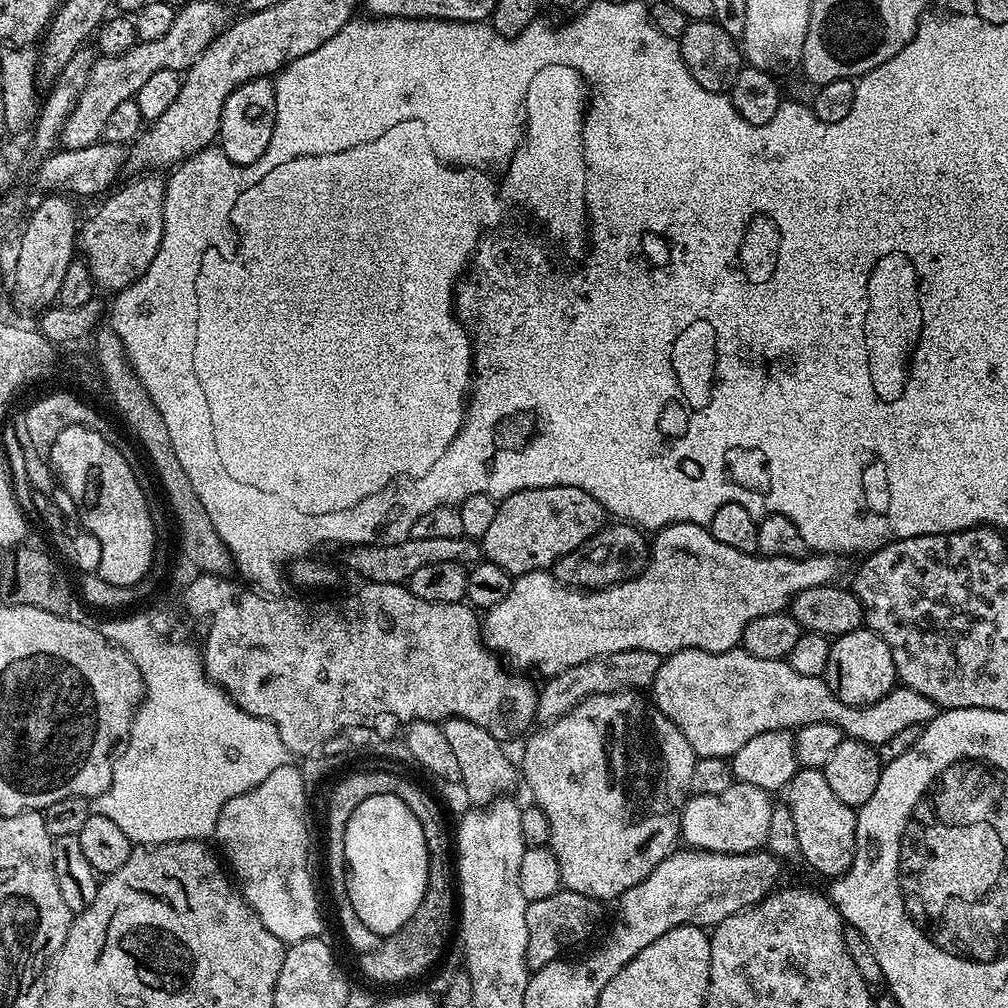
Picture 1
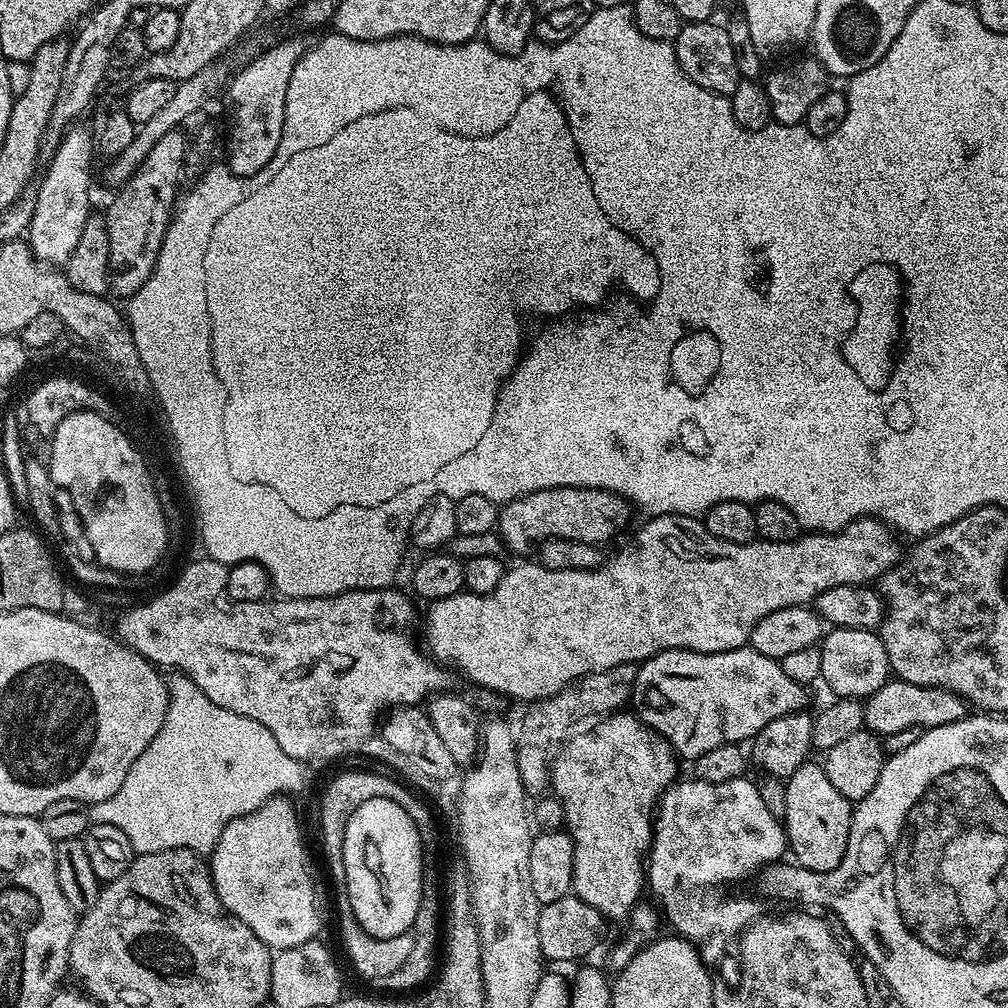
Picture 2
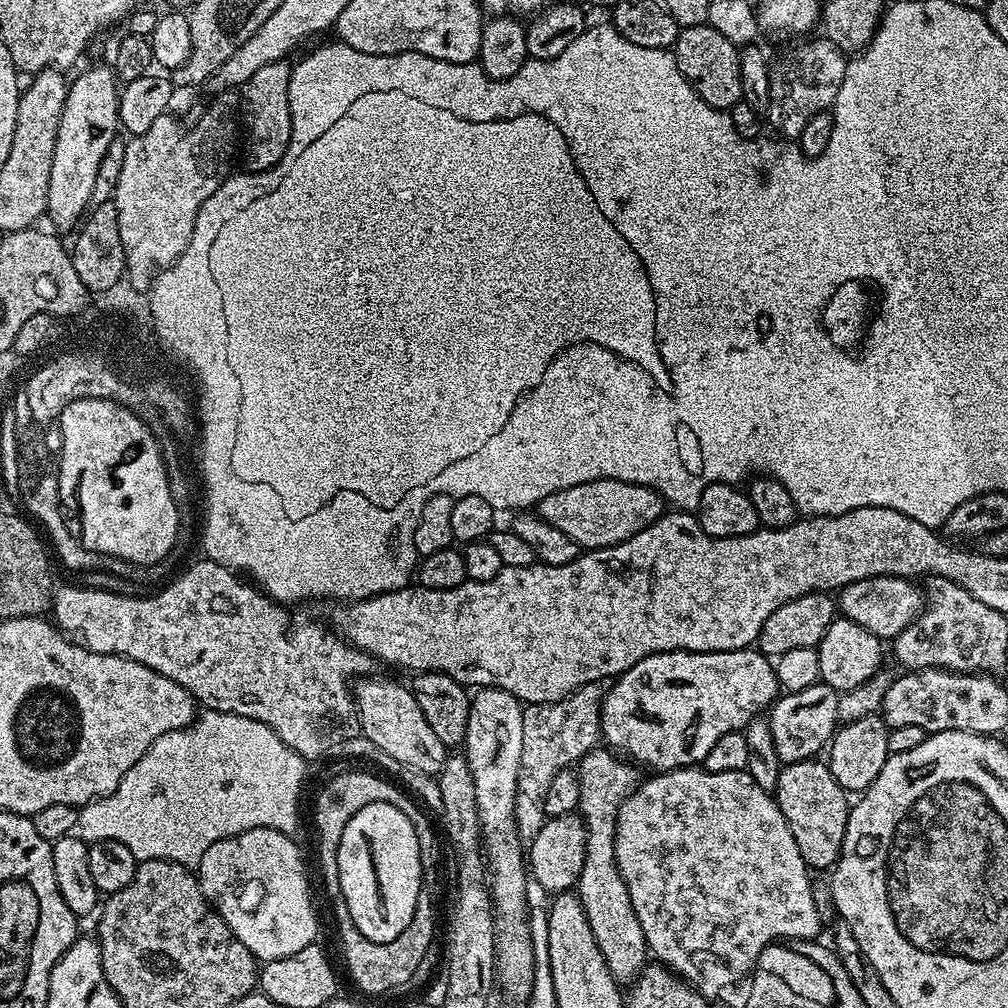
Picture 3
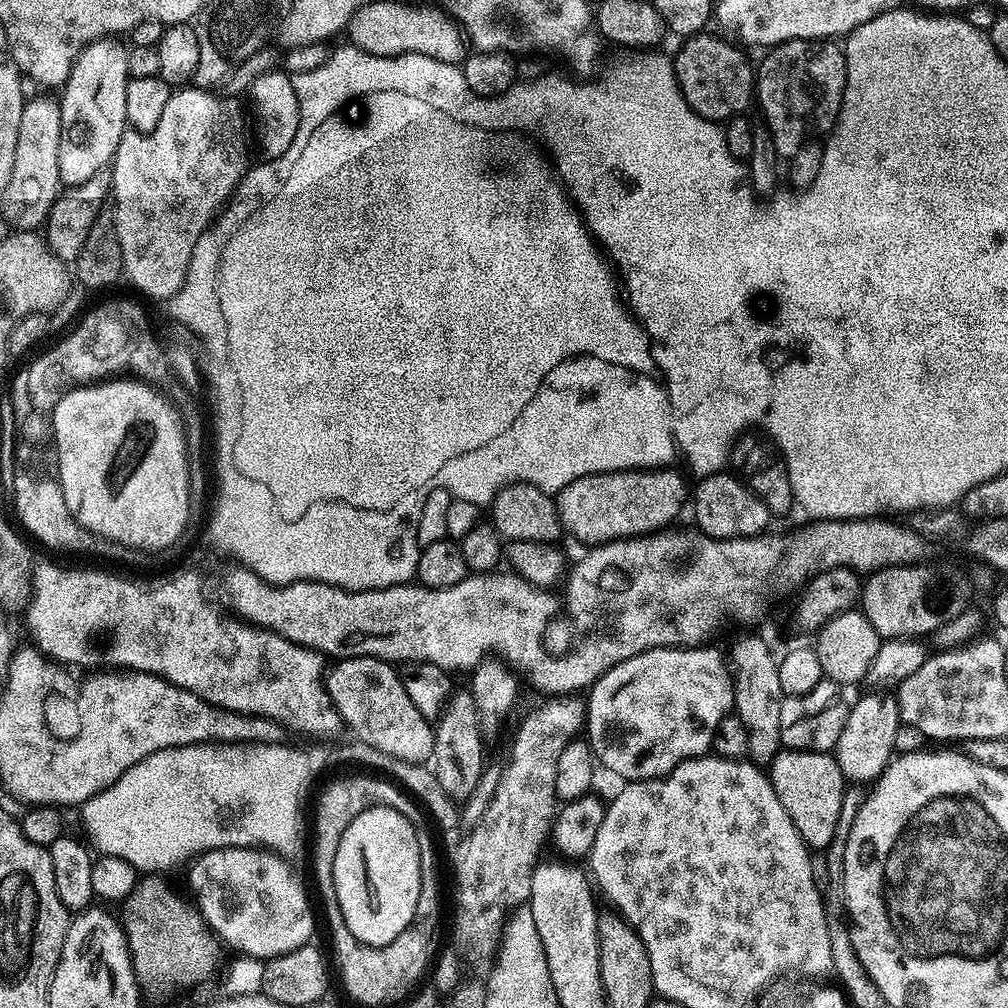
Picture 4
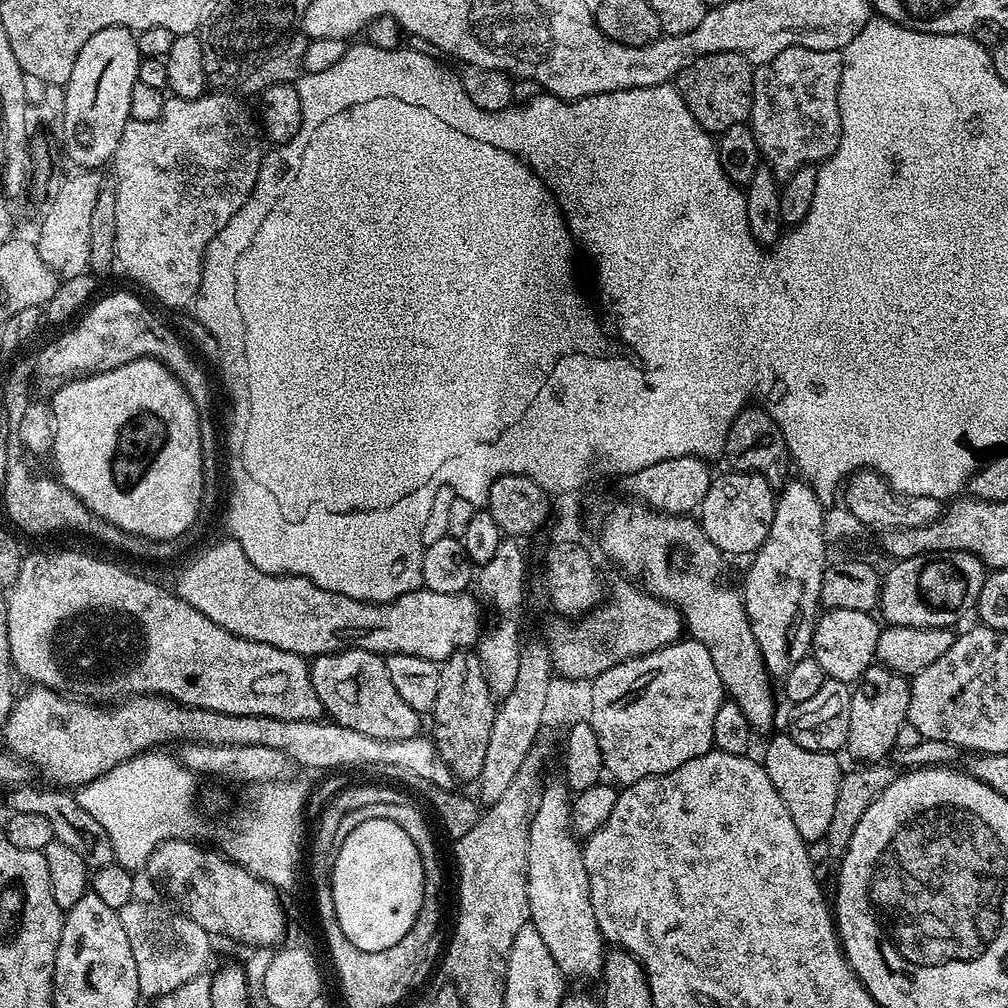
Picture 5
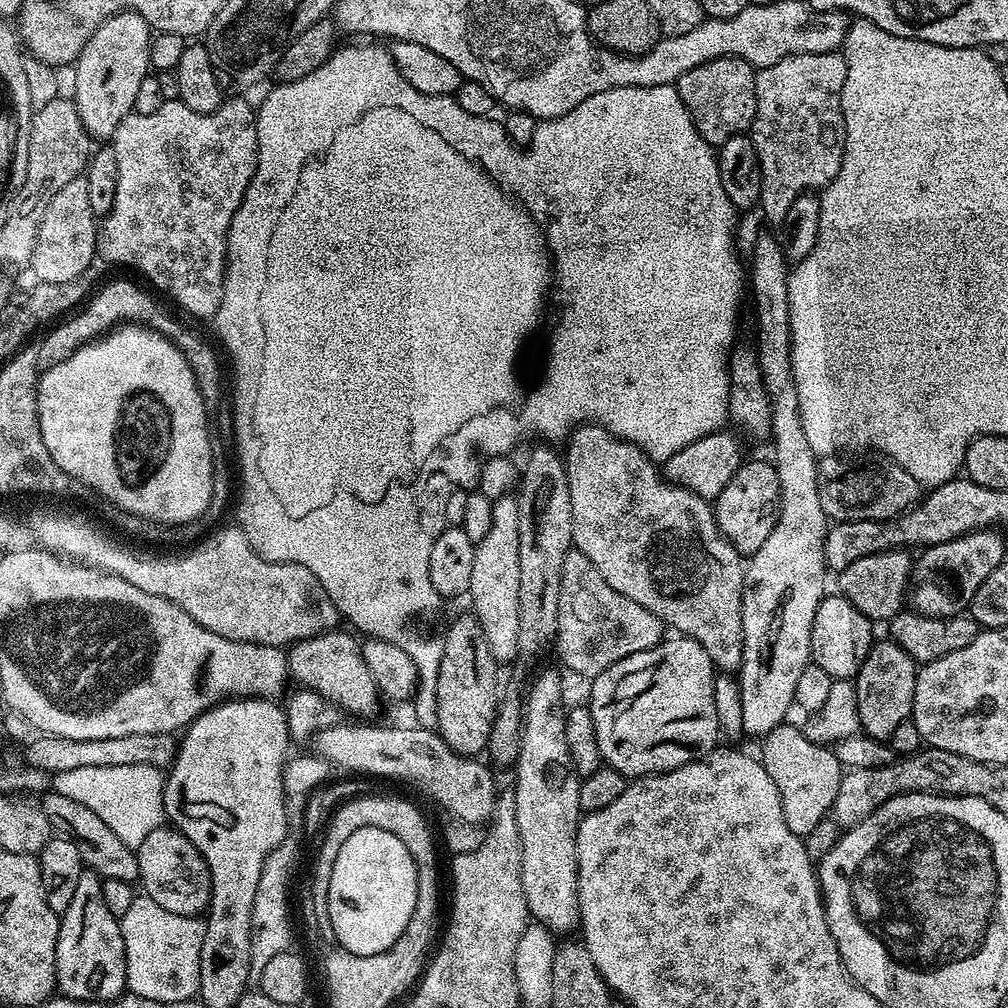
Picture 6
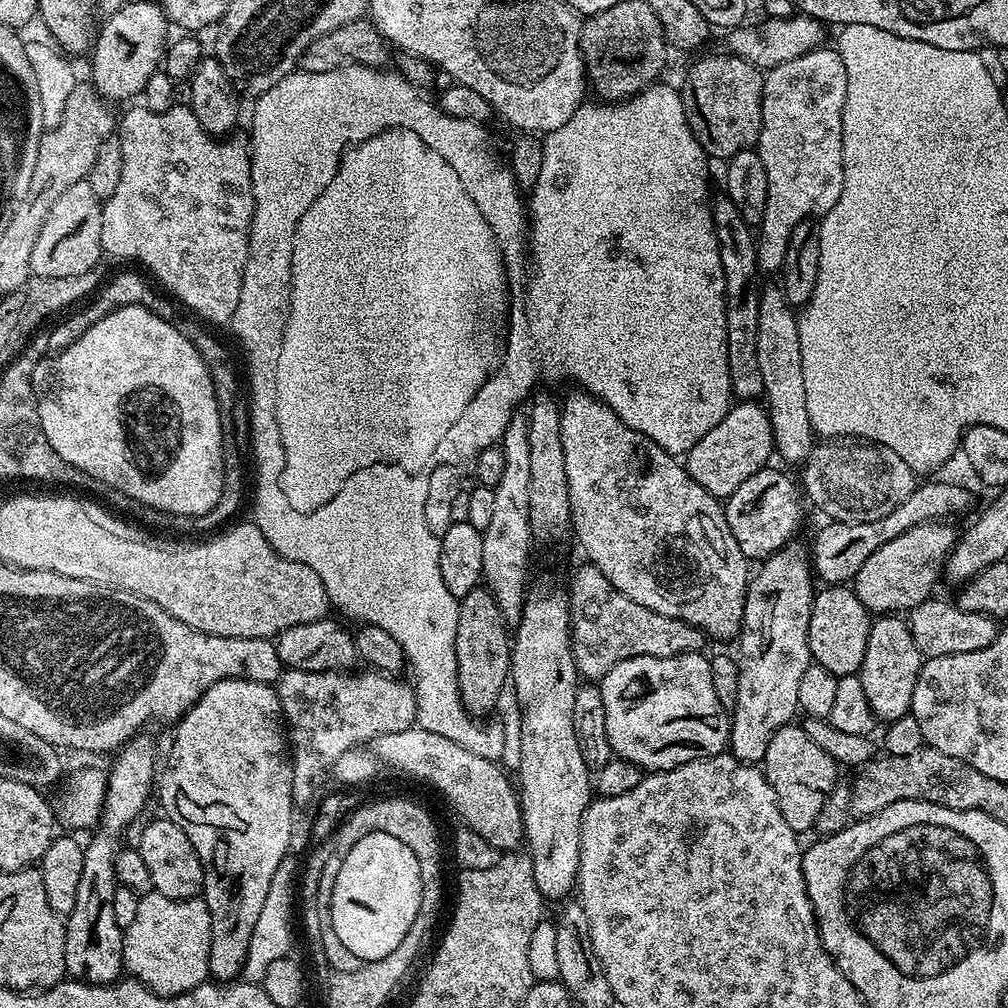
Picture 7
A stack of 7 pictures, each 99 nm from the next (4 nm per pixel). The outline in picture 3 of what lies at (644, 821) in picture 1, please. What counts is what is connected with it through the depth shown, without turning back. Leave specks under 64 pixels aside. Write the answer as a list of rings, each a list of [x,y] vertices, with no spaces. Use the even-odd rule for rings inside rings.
[[[604,746],[587,752],[579,761],[578,771],[582,786],[578,812],[584,817],[588,842],[586,863],[582,866],[575,891],[584,906],[590,930],[594,930],[594,942],[598,942],[602,958],[606,958],[610,974],[617,984],[628,986],[649,963],[650,953],[646,934],[642,934],[638,914],[634,914],[634,906],[630,902],[630,890],[626,890],[626,882],[616,865],[616,819],[625,798],[640,787],[642,776],[636,773],[638,768],[635,763]]]

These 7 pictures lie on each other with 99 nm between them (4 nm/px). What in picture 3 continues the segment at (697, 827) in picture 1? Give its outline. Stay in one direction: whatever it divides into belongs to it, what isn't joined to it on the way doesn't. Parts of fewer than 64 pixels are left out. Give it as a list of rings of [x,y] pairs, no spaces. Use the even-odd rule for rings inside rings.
[[[689,766],[649,776],[652,777],[649,780],[647,777],[635,792],[628,795],[620,808],[616,819],[616,865],[626,882],[626,890],[630,890],[630,902],[634,906],[634,914],[638,914],[642,934],[646,934],[649,953],[659,963],[688,981],[697,992],[712,998],[718,990],[722,990],[723,984],[732,981],[732,976],[740,976],[740,972],[752,964],[752,959],[756,952],[760,952],[760,944],[764,944],[764,940],[772,940],[772,936],[811,937],[816,940],[821,935],[822,908],[816,904],[812,893],[813,877],[802,854],[798,854],[798,842],[794,842],[794,834],[790,834],[790,826],[786,818],[782,818],[782,810],[776,804],[773,793],[762,790],[762,786],[750,778],[747,770],[714,774],[702,766]]]

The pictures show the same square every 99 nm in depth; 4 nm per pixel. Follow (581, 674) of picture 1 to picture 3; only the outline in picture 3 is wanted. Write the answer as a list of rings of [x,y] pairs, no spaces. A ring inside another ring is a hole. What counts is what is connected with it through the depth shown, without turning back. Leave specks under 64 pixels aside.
[[[599,683],[583,684],[565,700],[525,707],[522,718],[522,766],[518,766],[514,806],[516,830],[525,841],[531,842],[542,830],[546,819],[546,793],[558,770],[575,765],[601,743],[600,706],[605,693]]]

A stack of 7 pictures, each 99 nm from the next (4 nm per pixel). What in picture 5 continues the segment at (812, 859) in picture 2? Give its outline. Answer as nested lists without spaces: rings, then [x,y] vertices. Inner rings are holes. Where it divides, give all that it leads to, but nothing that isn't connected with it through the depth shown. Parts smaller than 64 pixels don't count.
[[[787,734],[773,735],[764,748],[762,763],[770,782],[774,782],[774,790],[782,798],[786,810],[790,810],[790,818],[798,834],[806,842],[823,840],[830,830],[830,821],[834,814],[834,805],[838,798],[838,786],[842,775],[842,767],[831,752],[806,750],[806,746],[798,746],[794,738]]]

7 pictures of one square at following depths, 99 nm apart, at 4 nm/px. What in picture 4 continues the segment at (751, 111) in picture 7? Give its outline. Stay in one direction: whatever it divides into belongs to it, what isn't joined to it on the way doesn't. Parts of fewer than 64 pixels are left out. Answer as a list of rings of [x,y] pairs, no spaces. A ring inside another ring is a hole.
[[[689,36],[672,60],[680,93],[698,115],[707,120],[727,122],[734,116],[747,113],[748,103],[754,100],[754,64],[744,57],[743,47],[735,48],[720,36]]]

